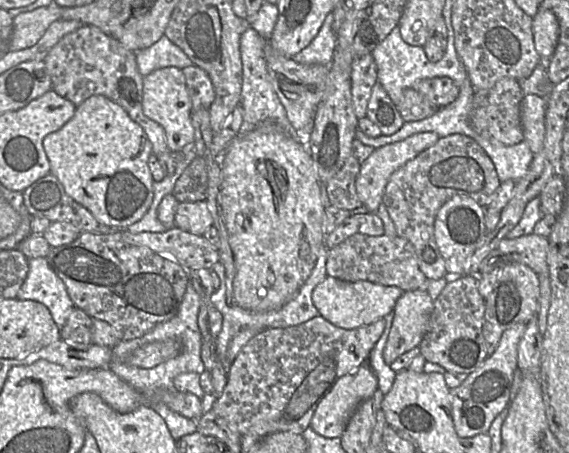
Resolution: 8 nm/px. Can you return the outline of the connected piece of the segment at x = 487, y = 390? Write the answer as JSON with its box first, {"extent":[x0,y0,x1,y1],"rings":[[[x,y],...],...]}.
{"extent":[450,323,526,437],"rings":[[[517,323],[506,329],[500,341],[490,356],[473,372],[469,373],[466,379],[456,388],[450,389],[452,396],[452,420],[455,432],[460,437],[473,437],[481,433],[487,433],[495,417],[504,409],[509,399],[513,375],[517,368],[518,345],[526,329],[525,323]]]}

